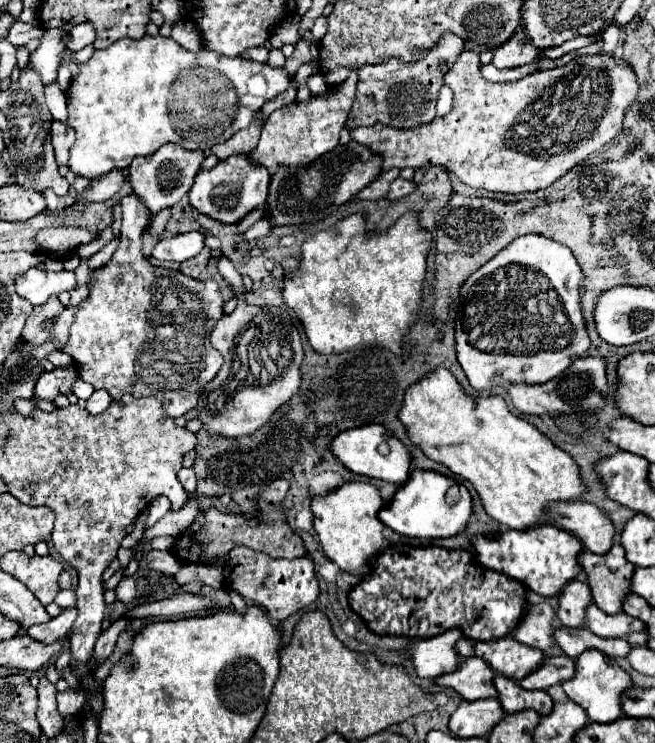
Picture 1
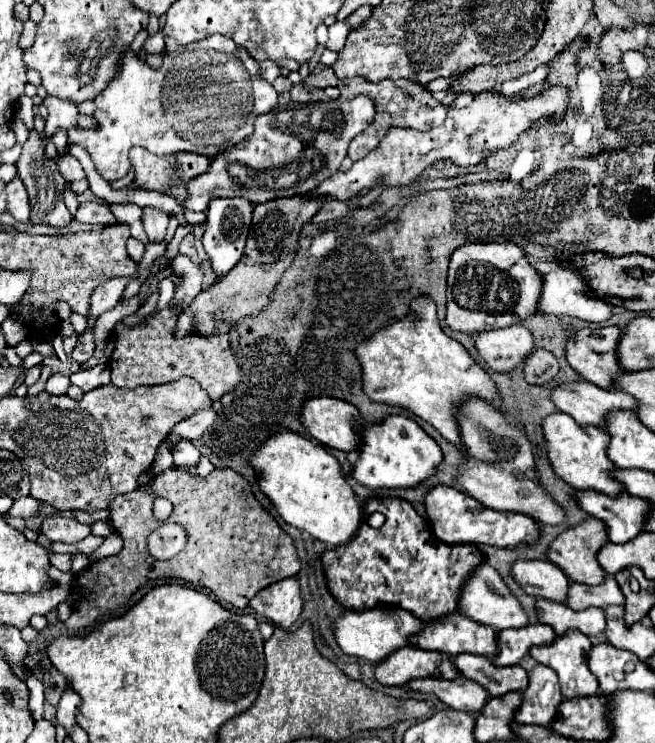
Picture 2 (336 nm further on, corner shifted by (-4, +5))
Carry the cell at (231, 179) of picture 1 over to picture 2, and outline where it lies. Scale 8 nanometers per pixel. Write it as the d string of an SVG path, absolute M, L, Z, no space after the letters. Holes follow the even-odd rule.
M241 197L231 199L213 199L207 209L207 221L205 221L205 233L203 233L203 249L209 255L213 273L217 279L225 277L241 259L245 241L251 227L251 203Z

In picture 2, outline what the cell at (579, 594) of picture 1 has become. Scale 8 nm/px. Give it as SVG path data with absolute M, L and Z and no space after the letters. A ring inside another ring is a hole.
M519 559L511 565L511 577L527 595L551 599L557 603L563 603L565 593L569 591L569 579L551 561Z

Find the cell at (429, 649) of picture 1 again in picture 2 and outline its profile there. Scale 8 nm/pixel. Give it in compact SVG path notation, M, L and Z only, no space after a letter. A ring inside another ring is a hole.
M379 605L375 609L365 609L365 611L345 609L343 615L333 621L333 633L343 653L353 655L353 657L363 657L371 663L379 663L395 649L407 647L409 635L421 629L421 625L423 623L405 609L399 609L393 605Z

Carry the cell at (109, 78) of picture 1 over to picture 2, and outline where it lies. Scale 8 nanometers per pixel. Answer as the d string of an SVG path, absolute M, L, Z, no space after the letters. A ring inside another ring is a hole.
M207 37L205 41L195 43L195 47L181 51L181 55L165 55L163 67L157 71L143 63L141 57L137 57L133 51L125 51L119 63L119 75L113 79L113 85L109 85L109 89L105 89L95 99L95 105L95 117L97 121L101 121L101 129L93 131L73 127L69 129L69 141L83 145L89 151L101 177L113 183L127 175L129 149L135 145L145 147L155 155L195 151L207 157L215 157L217 153L221 153L221 149L229 149L229 145L235 145L237 141L251 137L255 117L269 113L277 105L277 91L271 83L263 81L259 73L253 79L241 59L235 59L231 53L221 53L221 49L217 49L215 53L215 41L213 37Z

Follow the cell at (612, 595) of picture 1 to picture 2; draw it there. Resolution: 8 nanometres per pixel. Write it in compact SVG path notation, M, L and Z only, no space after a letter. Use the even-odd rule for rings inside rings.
M587 517L585 521L581 521L575 527L565 529L561 535L557 535L553 539L553 543L547 549L547 559L551 563L555 563L571 581L583 583L583 585L599 585L601 579L605 577L605 571L601 569L601 565L597 563L597 551L599 547L607 543L605 537L605 525L603 521L597 521L595 517Z

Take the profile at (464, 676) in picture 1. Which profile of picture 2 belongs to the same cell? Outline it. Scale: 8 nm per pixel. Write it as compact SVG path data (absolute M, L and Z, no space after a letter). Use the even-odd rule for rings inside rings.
M401 647L375 665L375 679L381 685L405 685L419 677L455 679L459 673L445 653L423 651L417 647Z

